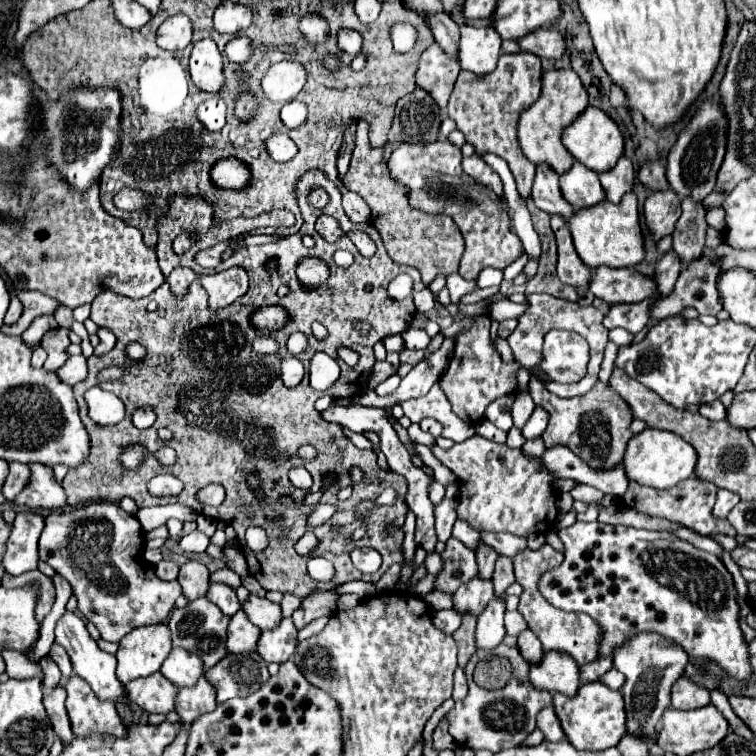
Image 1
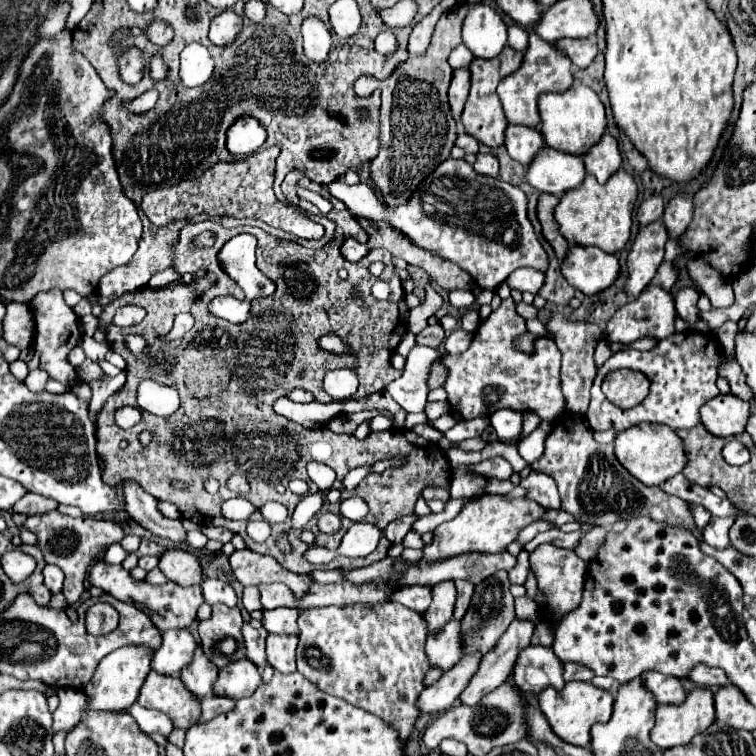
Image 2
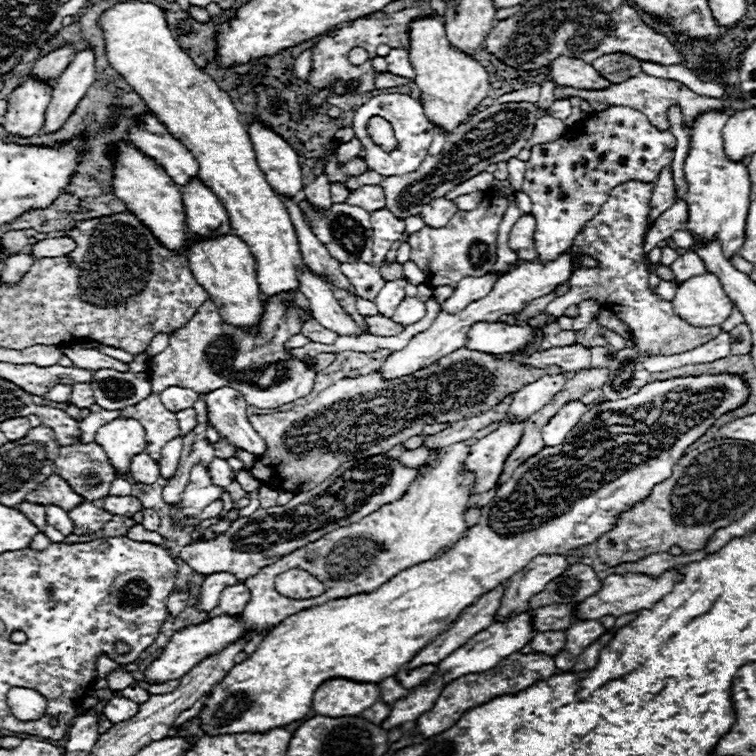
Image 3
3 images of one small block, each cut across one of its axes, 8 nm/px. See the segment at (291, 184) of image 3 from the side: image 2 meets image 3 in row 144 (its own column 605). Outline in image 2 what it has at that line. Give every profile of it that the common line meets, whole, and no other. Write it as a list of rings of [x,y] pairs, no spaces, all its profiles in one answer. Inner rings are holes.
[[[572,246],[566,260],[562,260],[562,274],[574,288],[582,290],[586,296],[594,296],[610,288],[618,274],[618,256],[610,256],[600,248],[578,248]]]

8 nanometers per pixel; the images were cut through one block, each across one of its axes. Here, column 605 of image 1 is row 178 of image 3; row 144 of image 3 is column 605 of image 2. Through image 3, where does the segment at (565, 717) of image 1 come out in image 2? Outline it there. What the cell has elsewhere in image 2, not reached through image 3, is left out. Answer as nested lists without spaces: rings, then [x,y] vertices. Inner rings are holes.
[[[568,682],[562,692],[556,692],[554,688],[546,688],[538,694],[540,710],[544,712],[550,728],[562,738],[564,742],[570,742],[574,746],[588,746],[590,744],[590,728],[596,722],[606,722],[612,716],[612,704],[614,698],[608,690],[596,688],[590,682]]]

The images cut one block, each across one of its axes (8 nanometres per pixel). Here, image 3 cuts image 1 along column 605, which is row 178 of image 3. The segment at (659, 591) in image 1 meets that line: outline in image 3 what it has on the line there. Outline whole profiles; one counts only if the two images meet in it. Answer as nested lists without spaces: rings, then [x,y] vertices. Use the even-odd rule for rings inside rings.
[[[612,106],[582,118],[568,128],[560,140],[532,148],[532,156],[526,162],[522,192],[532,200],[538,262],[546,264],[562,256],[584,224],[600,212],[614,186],[624,180],[654,182],[660,170],[672,162],[674,146],[676,138],[648,124],[642,112],[626,106]]]

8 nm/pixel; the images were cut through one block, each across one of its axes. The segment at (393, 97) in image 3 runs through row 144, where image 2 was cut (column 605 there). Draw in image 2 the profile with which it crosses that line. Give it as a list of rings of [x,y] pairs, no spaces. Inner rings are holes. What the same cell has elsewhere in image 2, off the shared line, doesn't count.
[[[696,330],[672,334],[664,340],[660,340],[660,344],[648,352],[630,350],[630,348],[620,350],[620,352],[612,354],[598,370],[598,376],[592,386],[592,400],[590,400],[590,406],[586,412],[586,420],[590,422],[590,428],[594,428],[594,430],[614,428],[616,432],[628,430],[630,426],[642,424],[642,422],[666,424],[672,430],[694,428],[700,422],[700,408],[708,400],[712,400],[714,396],[720,394],[716,388],[716,378],[718,378],[718,368],[724,360],[732,360],[732,356],[728,356],[720,348],[716,336],[712,332],[696,332]],[[620,368],[640,370],[650,380],[650,394],[644,398],[644,402],[640,402],[638,406],[628,408],[628,410],[618,408],[612,402],[608,402],[600,390],[600,384],[606,378],[606,374],[620,370]]]

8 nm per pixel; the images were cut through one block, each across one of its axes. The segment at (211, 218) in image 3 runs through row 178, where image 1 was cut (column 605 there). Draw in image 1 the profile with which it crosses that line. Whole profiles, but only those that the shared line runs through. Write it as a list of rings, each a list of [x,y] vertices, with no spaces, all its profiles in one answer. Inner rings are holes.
[[[574,162],[572,170],[560,176],[560,188],[566,200],[576,208],[590,208],[606,198],[606,192],[594,170],[588,170],[580,162]]]

